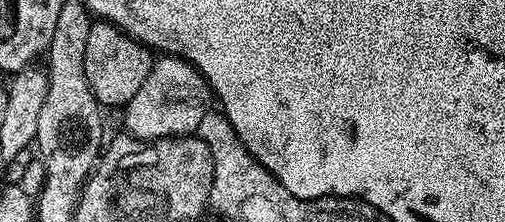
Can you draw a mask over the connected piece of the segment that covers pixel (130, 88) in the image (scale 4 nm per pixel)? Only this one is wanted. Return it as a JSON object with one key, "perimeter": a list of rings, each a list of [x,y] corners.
{"perimeter":[[[106,22],[92,23],[89,38],[85,41],[85,78],[91,87],[91,93],[98,98],[104,109],[122,109],[141,90],[141,82],[149,78],[153,63],[152,49],[129,38],[114,24]]]}

